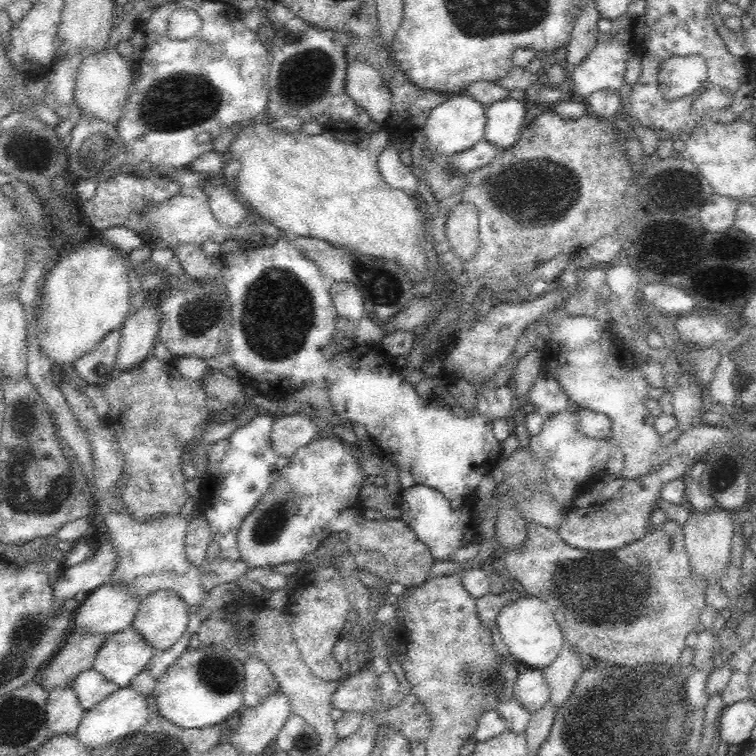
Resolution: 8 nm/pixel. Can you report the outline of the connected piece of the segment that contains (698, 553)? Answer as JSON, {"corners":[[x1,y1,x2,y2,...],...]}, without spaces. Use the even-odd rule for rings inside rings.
{"corners":[[716,507,703,511,693,511,683,524,685,547,690,556,691,570,696,571,706,582,718,581,724,576,731,556,730,540,734,537,733,511]]}

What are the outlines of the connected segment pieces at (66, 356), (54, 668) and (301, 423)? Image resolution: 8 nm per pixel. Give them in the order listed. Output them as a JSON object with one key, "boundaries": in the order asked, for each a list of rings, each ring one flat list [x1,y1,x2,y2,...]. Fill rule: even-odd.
{"boundaries":[[[88,242,74,248,68,256,60,258,54,268,45,273,44,289,38,300,38,310,35,314,36,337,41,353,53,366,72,366,72,364,88,354,110,333,121,329,130,314,130,263,115,248,108,248,104,243]],[[71,629,66,644,52,656,52,662,45,668,40,684,48,692,70,688,78,674,93,668,96,653,104,639,104,634,78,634]],[[302,412,292,416,277,414,270,436,274,449,283,457,292,457,296,450,308,445,308,442,324,437,318,422,312,420,311,415]]]}

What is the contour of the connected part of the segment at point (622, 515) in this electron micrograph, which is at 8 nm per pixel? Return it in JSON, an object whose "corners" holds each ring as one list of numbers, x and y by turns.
{"corners":[[692,456,672,458,671,462,660,466,654,473,628,479,611,499,603,503,591,504,586,508,571,506,570,512,566,512,564,520,556,528,558,535,566,544,585,553,616,550,640,540,647,533,646,528,650,525,650,515,653,512,652,506,657,503,662,487,668,482,682,478,686,468,692,467,695,461]]}

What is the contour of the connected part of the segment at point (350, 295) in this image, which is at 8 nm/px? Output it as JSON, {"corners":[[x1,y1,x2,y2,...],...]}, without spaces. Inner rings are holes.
{"corners":[[335,282,332,286,331,294,337,317,354,322,361,320,365,314,365,301,360,288,346,282]]}

